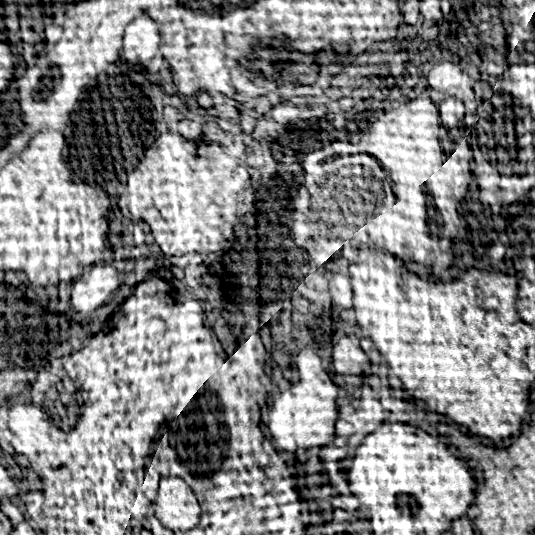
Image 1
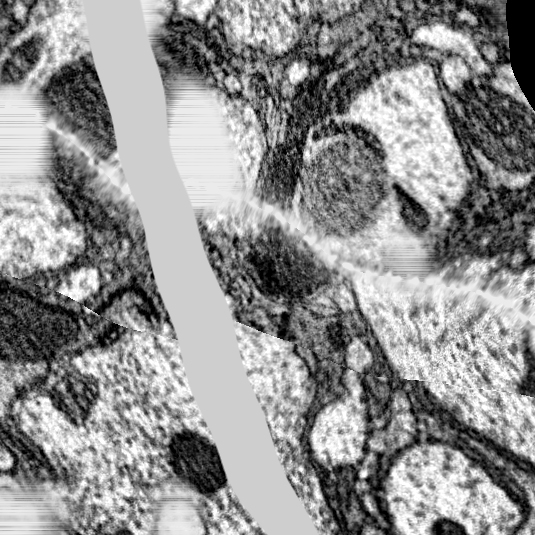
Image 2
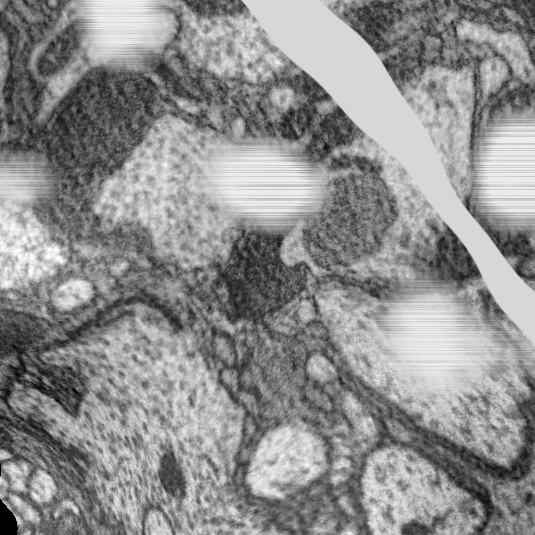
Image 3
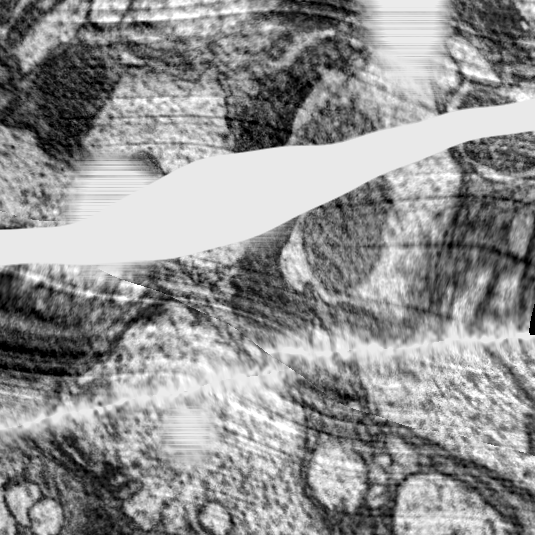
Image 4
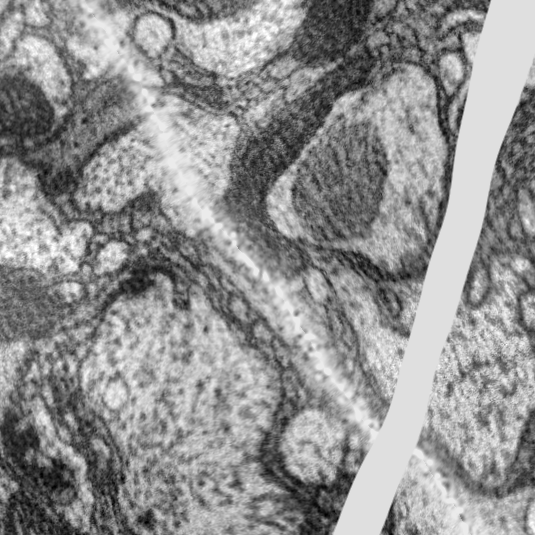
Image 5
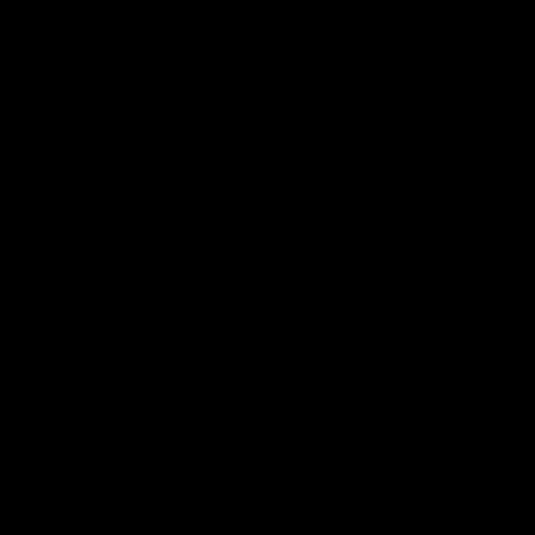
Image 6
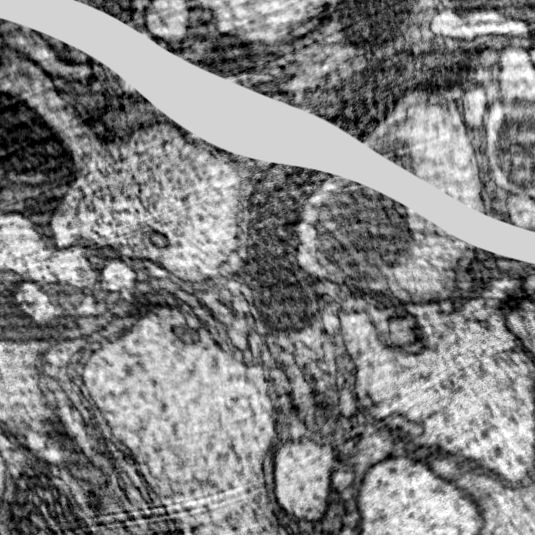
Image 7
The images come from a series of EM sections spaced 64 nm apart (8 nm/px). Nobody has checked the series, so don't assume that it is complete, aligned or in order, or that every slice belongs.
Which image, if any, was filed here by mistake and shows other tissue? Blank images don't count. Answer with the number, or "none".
none

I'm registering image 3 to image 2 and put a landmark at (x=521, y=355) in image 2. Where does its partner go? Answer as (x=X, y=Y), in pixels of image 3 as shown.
(x=515, y=374)

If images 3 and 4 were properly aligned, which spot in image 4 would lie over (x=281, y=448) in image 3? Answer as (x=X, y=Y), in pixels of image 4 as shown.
(x=331, y=463)

